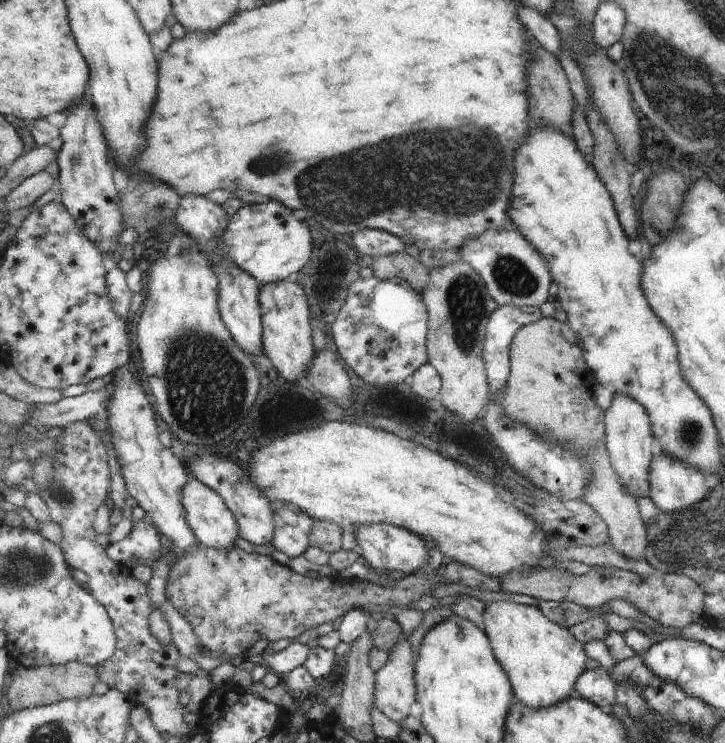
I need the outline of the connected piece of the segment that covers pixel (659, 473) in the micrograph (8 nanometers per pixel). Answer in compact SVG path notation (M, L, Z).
M654 450L653 458L647 466L647 482L649 483L647 496L659 512L681 512L683 508L689 508L693 504L697 504L699 500L704 500L709 492L709 487L705 485L703 474L700 471L679 460L673 460L671 456L657 450Z

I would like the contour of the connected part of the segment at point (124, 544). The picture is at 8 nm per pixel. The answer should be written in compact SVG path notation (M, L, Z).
M143 518L133 524L129 536L121 542L106 547L107 556L121 565L133 559L153 564L164 556L168 543L160 530Z

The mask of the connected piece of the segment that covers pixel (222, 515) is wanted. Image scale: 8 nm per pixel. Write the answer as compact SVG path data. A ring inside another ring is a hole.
M191 479L183 490L182 503L183 508L186 508L187 522L202 544L217 550L228 550L234 546L235 540L240 537L239 521L216 490L211 490L203 481Z

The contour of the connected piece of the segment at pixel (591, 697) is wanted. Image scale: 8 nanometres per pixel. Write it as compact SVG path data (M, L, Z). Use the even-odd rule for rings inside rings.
M601 667L583 670L575 680L574 695L600 709L605 710L617 701L615 693L611 678Z

